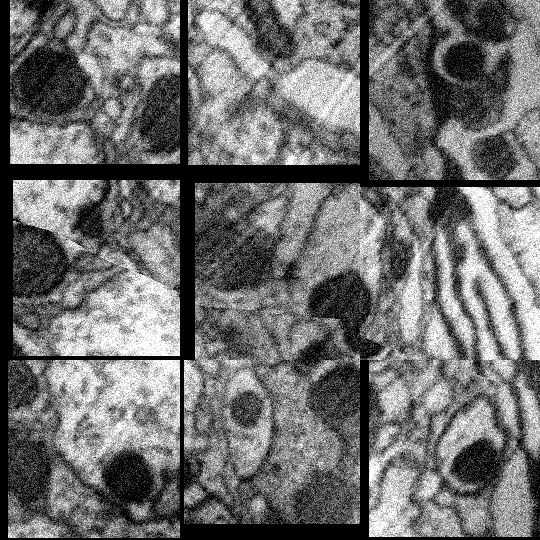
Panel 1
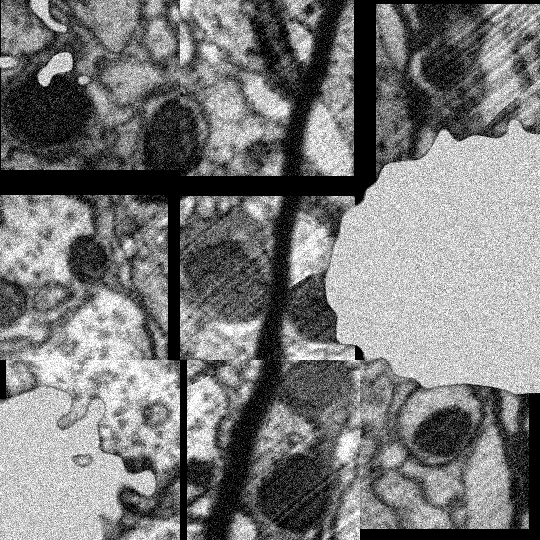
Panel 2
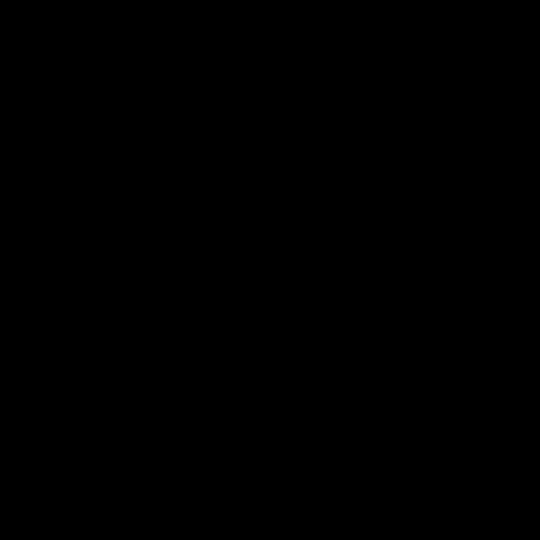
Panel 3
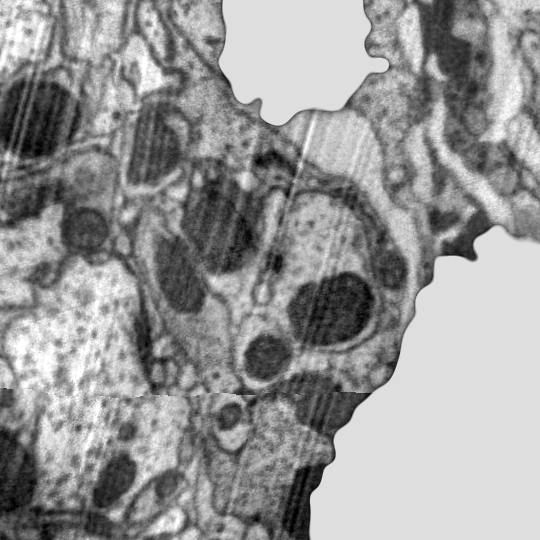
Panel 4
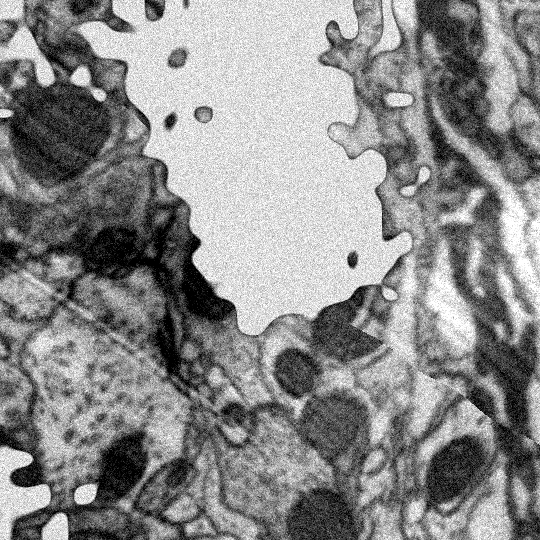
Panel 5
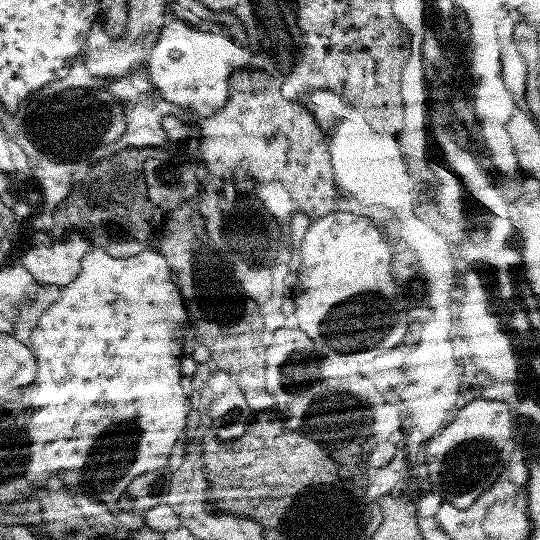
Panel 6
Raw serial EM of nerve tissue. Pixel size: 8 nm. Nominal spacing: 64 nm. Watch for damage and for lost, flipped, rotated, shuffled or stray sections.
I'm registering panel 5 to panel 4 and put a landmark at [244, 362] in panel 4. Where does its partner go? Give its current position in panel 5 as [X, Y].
[272, 372]

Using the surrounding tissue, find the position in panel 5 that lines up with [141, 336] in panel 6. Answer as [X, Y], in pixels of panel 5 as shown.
[128, 344]

